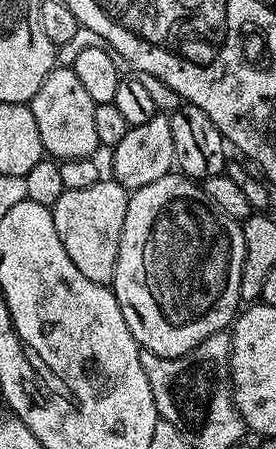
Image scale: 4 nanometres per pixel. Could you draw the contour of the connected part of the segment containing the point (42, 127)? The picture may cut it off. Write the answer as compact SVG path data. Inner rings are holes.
M56 65L49 76L45 76L45 84L37 88L29 105L33 120L37 120L37 128L41 131L41 144L52 159L90 158L96 153L94 150L100 149L93 125L93 112L97 104L89 92L85 92L81 80L77 80L77 72L70 65Z

